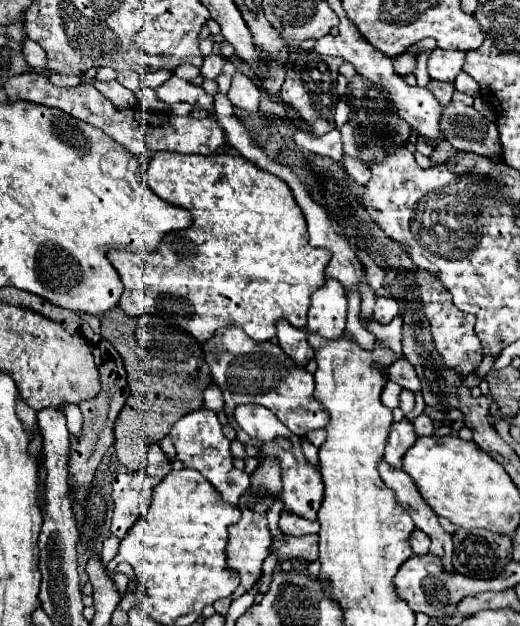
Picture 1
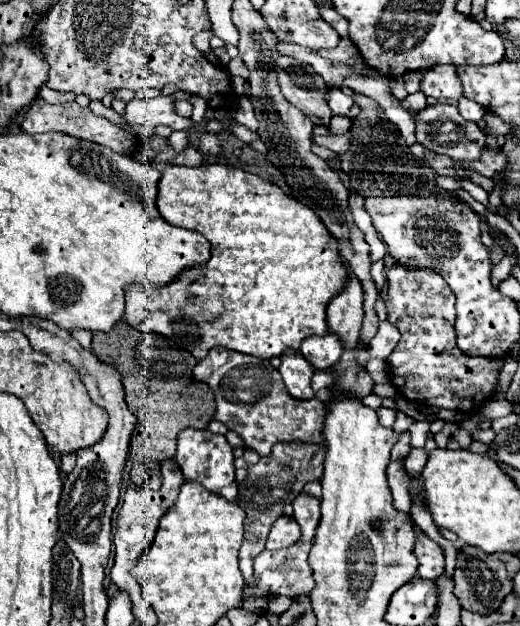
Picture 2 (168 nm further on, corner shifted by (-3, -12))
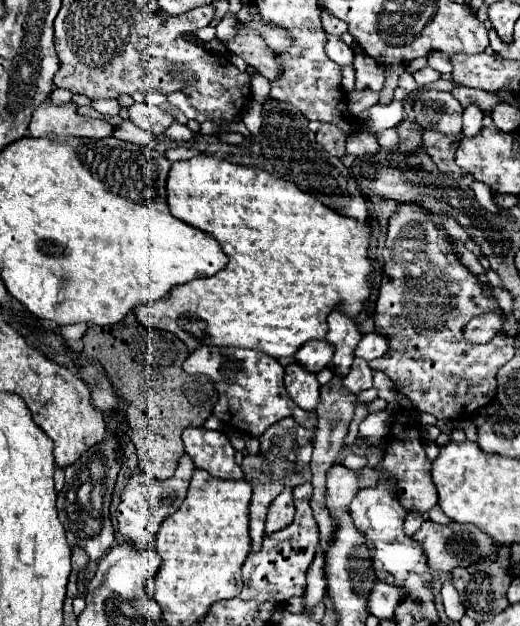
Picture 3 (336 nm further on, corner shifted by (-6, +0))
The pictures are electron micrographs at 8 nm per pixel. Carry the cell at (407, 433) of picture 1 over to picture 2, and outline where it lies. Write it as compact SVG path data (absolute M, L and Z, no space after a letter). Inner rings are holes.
M403 458L401 460L393 460L387 468L387 480L389 480L389 488L393 492L393 504L397 510L401 512L409 512L411 508L411 498L409 498L409 476L405 472L403 466Z

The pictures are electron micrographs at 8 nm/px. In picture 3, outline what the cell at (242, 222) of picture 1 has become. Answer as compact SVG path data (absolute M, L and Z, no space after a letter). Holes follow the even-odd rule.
M196 156L184 162L174 162L166 184L170 212L202 232L210 232L230 258L228 266L218 276L192 280L190 284L174 288L164 302L142 304L134 308L136 318L148 326L172 332L188 350L198 346L240 346L266 352L268 356L294 356L308 340L324 340L328 332L328 314L340 308L346 316L356 320L370 296L368 276L372 264L368 260L368 246L372 226L346 218L310 194L298 190L282 178L270 176L266 170L246 168L220 160L216 156Z

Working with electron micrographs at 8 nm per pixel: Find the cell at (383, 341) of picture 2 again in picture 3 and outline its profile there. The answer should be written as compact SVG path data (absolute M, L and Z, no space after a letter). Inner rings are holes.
M370 332L370 334L362 336L362 340L358 342L358 346L354 350L354 356L362 358L362 360L374 360L374 358L384 356L386 348L388 348L388 340L384 336L378 336L376 332Z

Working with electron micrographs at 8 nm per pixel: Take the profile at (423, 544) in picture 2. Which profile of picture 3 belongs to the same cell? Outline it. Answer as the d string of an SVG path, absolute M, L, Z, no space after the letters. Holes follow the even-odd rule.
M426 520L422 524L422 528L412 536L412 540L420 542L424 546L424 552L428 556L428 566L438 572L452 572L456 566L468 568L468 566L478 564L482 560L496 560L498 558L496 542L484 530L470 526L470 524L450 522L450 524L442 526L432 520Z

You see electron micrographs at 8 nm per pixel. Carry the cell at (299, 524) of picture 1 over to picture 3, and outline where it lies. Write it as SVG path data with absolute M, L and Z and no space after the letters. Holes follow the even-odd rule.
M286 488L270 506L266 518L266 534L286 528L292 520L294 520L294 498L292 498L292 488Z

